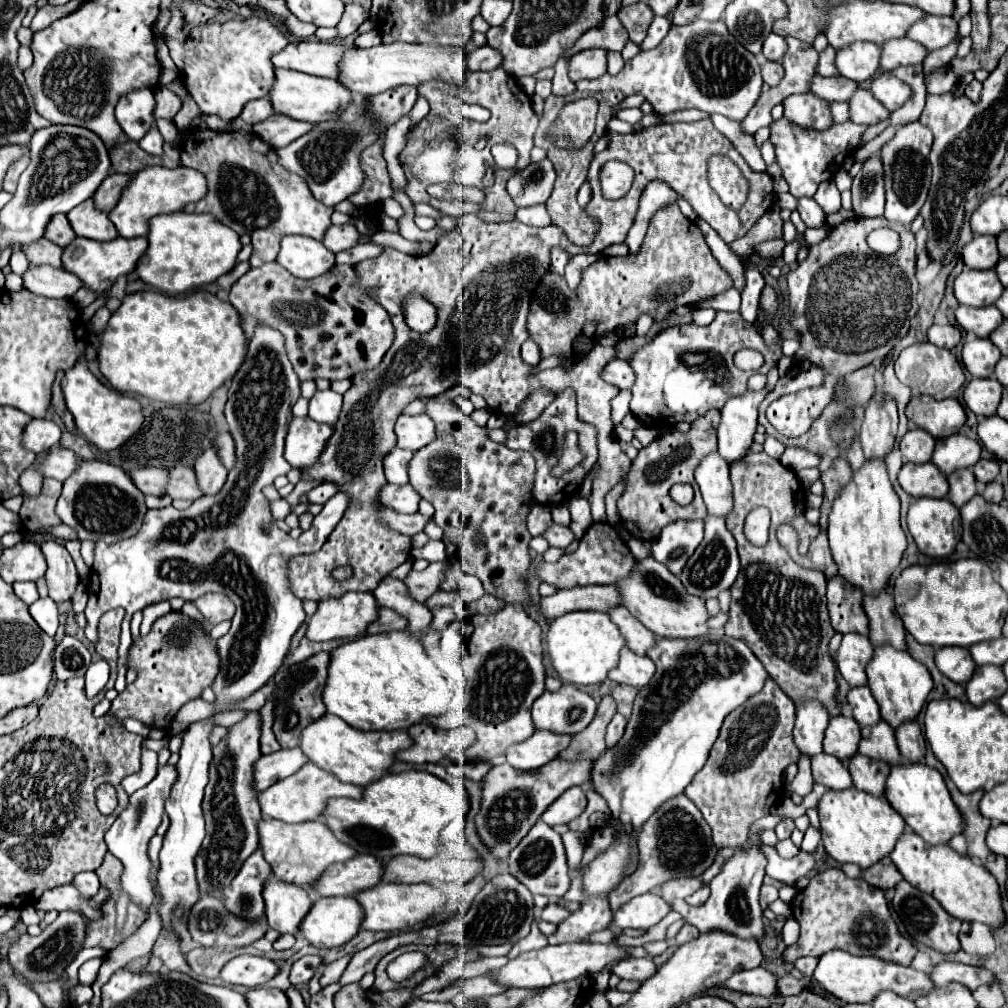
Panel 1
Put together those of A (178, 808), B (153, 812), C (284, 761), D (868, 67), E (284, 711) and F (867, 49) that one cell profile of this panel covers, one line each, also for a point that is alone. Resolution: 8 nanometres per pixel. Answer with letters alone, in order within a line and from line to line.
A
B
C
D F
E

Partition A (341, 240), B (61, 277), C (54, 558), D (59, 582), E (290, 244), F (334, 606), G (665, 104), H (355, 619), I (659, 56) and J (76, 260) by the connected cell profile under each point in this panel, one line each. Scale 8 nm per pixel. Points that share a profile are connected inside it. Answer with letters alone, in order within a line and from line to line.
A
B
C D
E
F H
G I
J

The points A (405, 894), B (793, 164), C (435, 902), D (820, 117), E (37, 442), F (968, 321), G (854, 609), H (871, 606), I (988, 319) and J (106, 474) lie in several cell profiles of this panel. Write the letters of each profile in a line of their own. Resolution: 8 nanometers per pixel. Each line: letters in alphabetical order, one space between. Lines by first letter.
A C
B
D
E
F I
G
H
J

